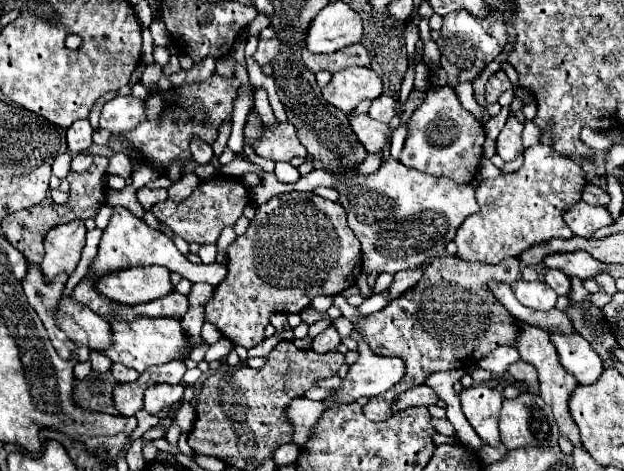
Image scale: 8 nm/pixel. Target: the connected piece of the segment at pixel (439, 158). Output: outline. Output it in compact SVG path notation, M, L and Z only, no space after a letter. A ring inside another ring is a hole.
M429 87L425 101L415 109L409 119L409 133L401 153L401 163L423 173L443 175L457 183L469 183L483 159L485 131L481 121L463 109L453 87Z

